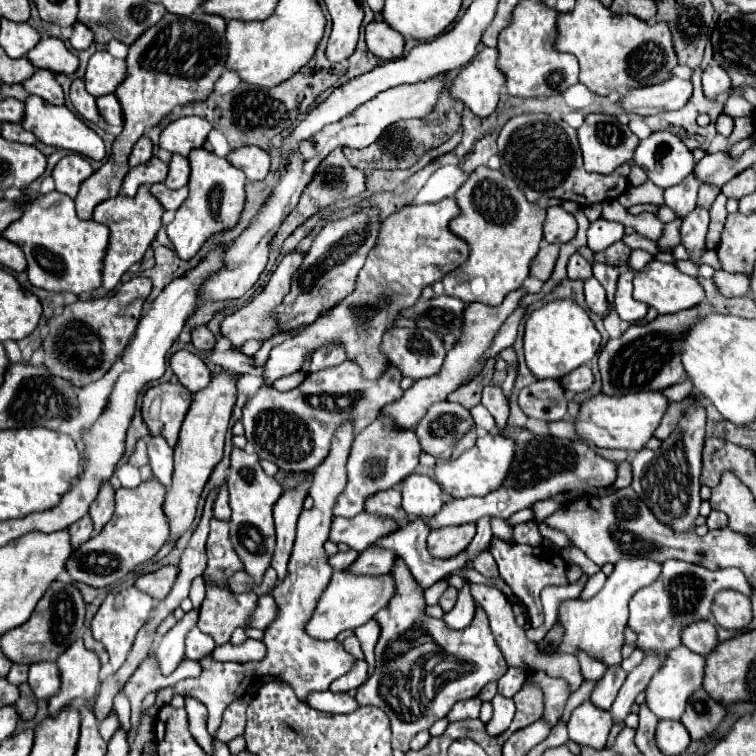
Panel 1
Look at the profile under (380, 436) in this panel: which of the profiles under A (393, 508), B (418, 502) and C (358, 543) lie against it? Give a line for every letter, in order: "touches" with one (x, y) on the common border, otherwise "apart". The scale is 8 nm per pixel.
A: touches (374, 494)
B: touches (410, 474)
C: touches (348, 517)

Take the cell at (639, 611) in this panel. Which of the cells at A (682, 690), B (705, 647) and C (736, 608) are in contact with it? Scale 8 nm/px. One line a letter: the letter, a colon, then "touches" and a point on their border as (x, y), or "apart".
A: touches (669, 653)
B: touches (688, 626)
C: touches (719, 593)

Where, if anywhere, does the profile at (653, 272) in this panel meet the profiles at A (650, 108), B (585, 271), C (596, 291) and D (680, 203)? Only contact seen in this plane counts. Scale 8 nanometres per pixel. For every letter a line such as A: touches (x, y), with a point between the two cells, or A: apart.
A: apart
B: apart
C: apart
D: apart

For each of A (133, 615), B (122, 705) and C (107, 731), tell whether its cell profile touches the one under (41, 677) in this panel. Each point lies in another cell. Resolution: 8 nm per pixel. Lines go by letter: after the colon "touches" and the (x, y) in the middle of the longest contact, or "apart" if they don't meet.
A: apart
B: apart
C: apart

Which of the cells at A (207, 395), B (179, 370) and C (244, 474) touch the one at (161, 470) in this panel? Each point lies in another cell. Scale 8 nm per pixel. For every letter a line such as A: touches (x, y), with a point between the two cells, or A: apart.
A: touches (172, 468)
B: apart
C: apart

